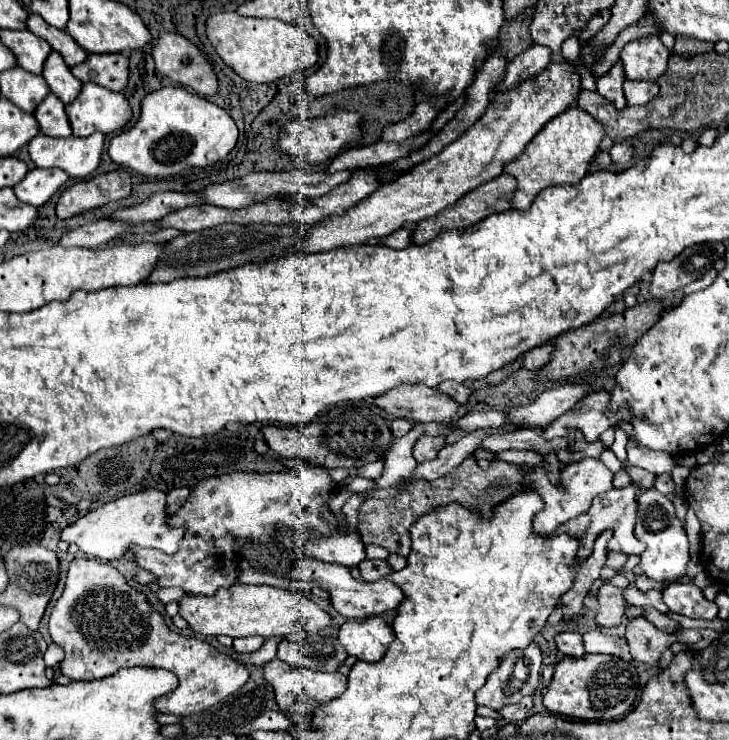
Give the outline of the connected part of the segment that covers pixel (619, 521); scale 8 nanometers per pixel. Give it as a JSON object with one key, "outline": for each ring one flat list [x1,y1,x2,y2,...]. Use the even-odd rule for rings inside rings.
{"outline":[[626,486,626,488,612,488,604,494,598,494,594,500,592,500,592,506,590,510,586,510,584,514,580,514,578,518,562,524,558,528,558,532,570,532,570,534,576,534,576,536,582,536,582,546,580,546,580,558,588,558,588,554,592,552,592,546,594,546,594,540,596,536,606,530,606,528,612,528,614,530,614,536,610,538,608,542,608,550,614,550,614,552,624,552,624,554,640,554,644,548,640,548,640,542,634,538,634,522,636,522,636,510,638,510,638,500,636,500,636,486]]}

